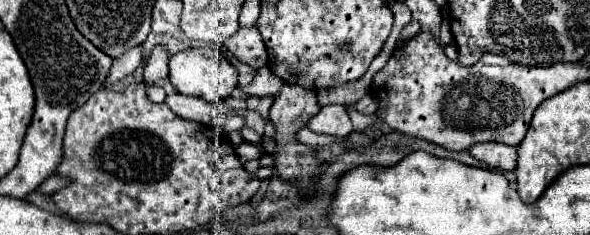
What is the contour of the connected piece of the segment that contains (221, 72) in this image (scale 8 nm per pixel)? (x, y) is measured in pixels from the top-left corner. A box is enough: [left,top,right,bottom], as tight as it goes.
[169,49,237,103]

